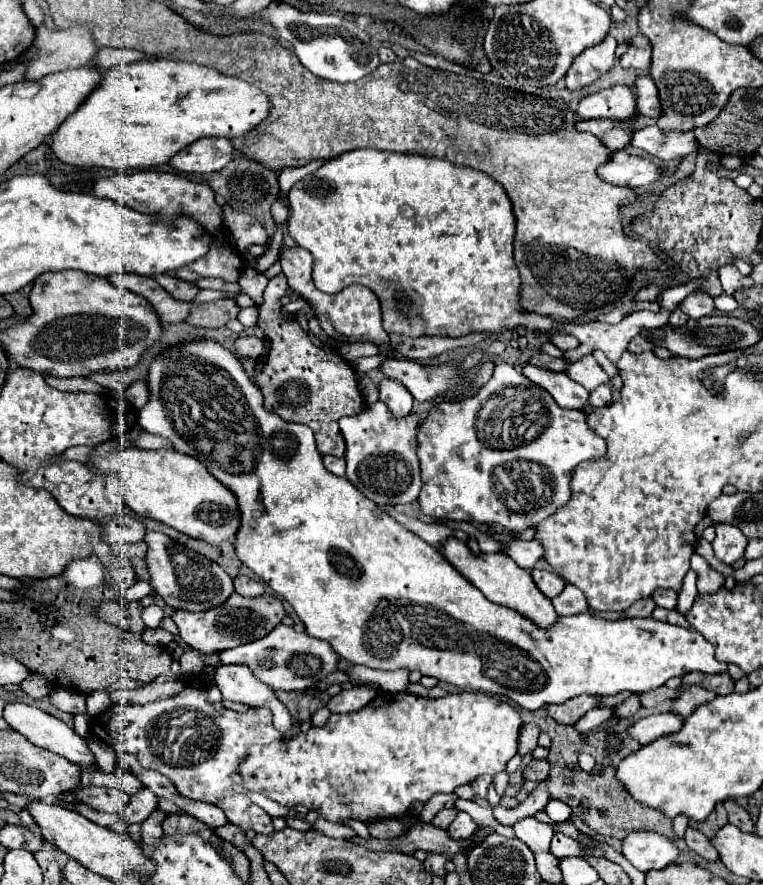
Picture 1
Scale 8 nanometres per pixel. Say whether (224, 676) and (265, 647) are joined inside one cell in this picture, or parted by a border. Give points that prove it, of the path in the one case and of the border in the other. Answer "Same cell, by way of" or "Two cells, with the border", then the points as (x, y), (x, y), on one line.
Two cells, with the border (220, 663), (223, 665), (241, 664), (248, 666), (256, 678), (261, 679), (262, 682), (265, 682), (275, 691)

